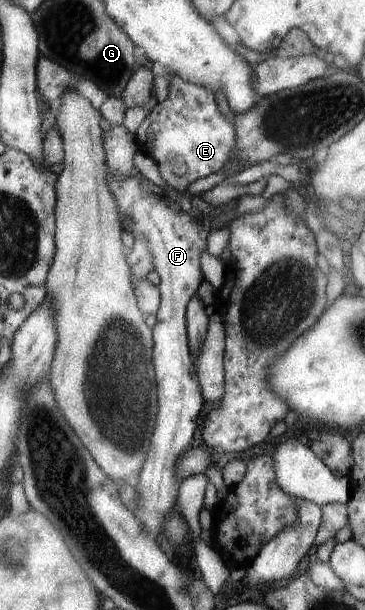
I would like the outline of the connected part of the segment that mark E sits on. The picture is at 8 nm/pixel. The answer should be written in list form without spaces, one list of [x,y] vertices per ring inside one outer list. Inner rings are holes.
[[[170,74],[167,94],[165,101],[151,110],[136,134],[141,152],[155,162],[161,177],[174,190],[184,193],[196,181],[224,168],[238,143],[238,135],[232,121],[220,113],[214,91],[204,85]],[[180,165],[185,165],[182,175],[176,173]]]

